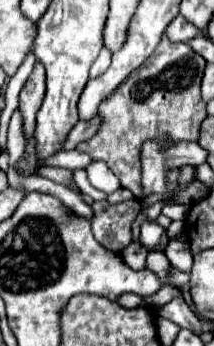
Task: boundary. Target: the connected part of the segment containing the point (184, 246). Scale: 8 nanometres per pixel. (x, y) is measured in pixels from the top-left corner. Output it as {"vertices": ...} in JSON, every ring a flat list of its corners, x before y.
{"vertices":[[187,237,173,239,173,241,167,245,165,255,167,255,167,259,171,261,171,265,173,265,175,269,185,271,185,273,191,271,193,255,191,255,191,251,189,251,189,241,187,241]]}

